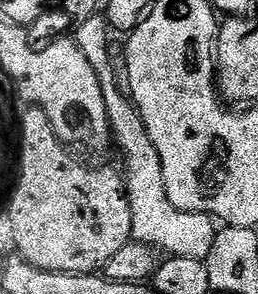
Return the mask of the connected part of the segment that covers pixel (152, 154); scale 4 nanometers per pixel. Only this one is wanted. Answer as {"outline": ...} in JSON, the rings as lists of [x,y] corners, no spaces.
{"outline":[[[92,16],[84,19],[78,26],[77,32],[74,31],[73,37],[75,43],[81,48],[81,52],[85,54],[85,58],[89,60],[94,72],[97,73],[98,83],[101,84],[101,92],[105,99],[105,112],[109,120],[109,128],[113,135],[114,145],[123,149],[123,162],[127,165],[125,169],[125,181],[127,184],[127,199],[129,200],[129,212],[131,213],[131,236],[134,241],[145,244],[146,246],[154,246],[156,251],[162,252],[164,255],[174,256],[177,258],[202,258],[204,260],[209,256],[209,252],[213,248],[213,240],[217,233],[216,219],[210,214],[202,214],[201,212],[185,212],[181,208],[173,208],[169,196],[165,192],[165,180],[161,172],[161,156],[157,156],[157,148],[153,148],[153,140],[149,140],[149,132],[145,128],[145,120],[141,120],[139,109],[131,101],[130,97],[124,90],[121,76],[117,74],[116,68],[111,65],[111,54],[107,50],[109,44],[108,36],[111,36],[106,25],[98,17]]]}

